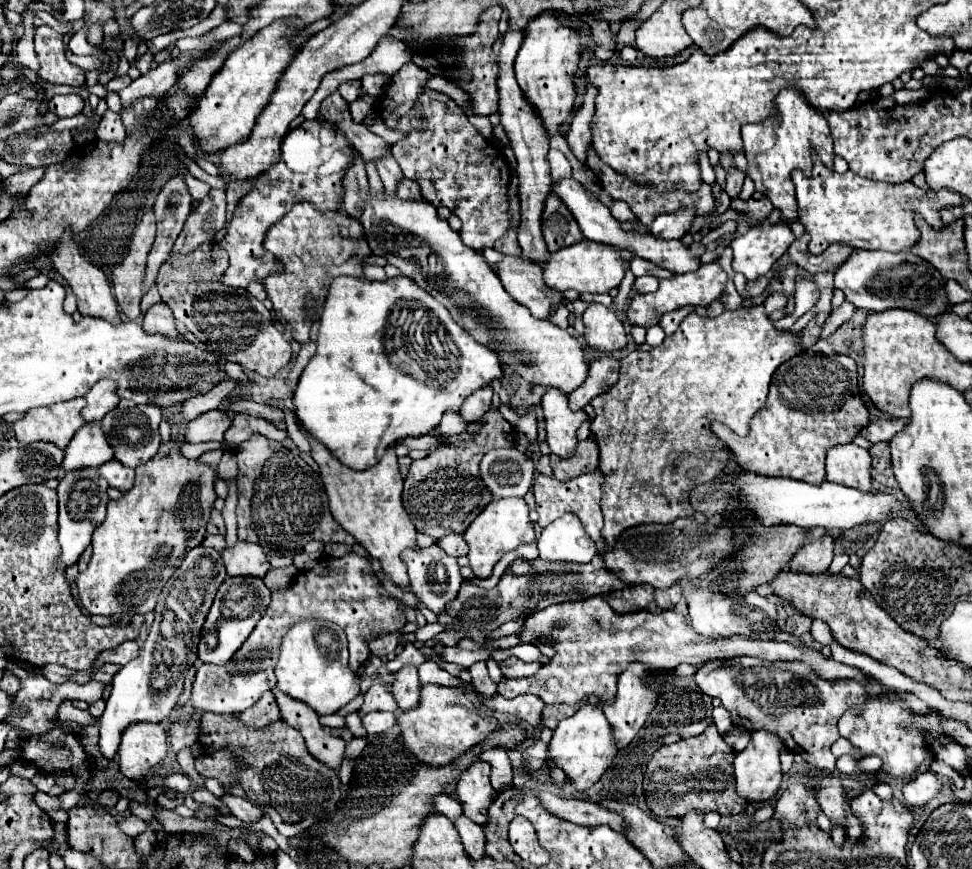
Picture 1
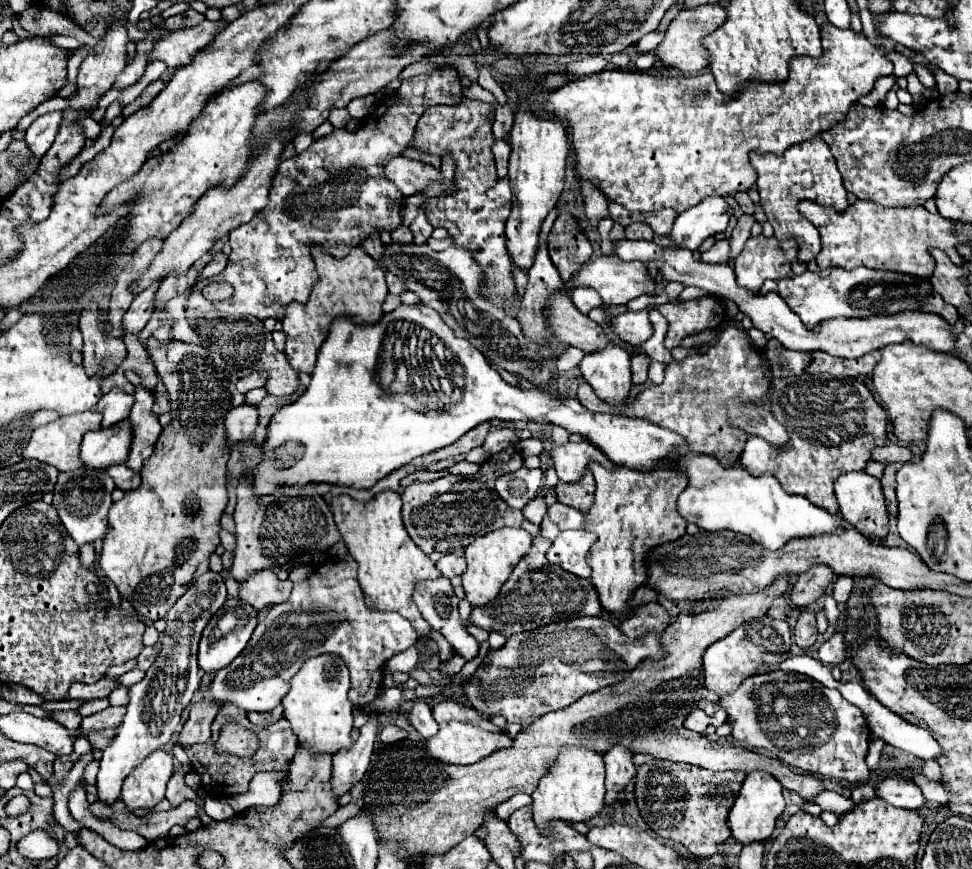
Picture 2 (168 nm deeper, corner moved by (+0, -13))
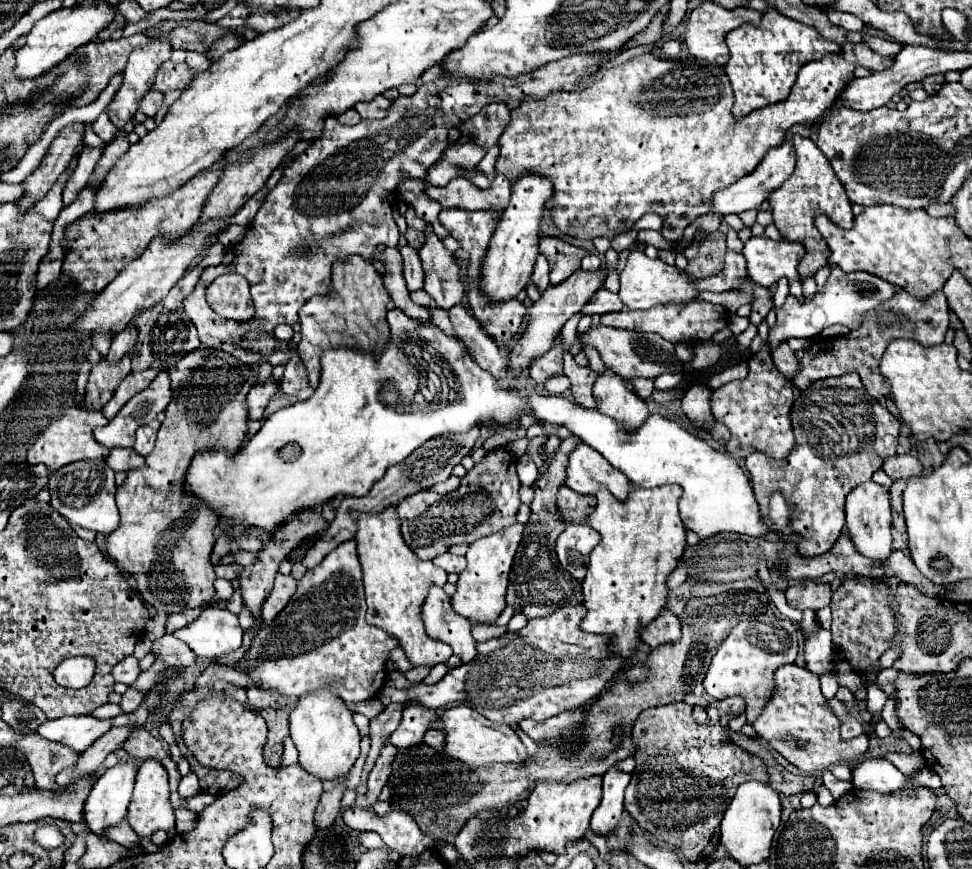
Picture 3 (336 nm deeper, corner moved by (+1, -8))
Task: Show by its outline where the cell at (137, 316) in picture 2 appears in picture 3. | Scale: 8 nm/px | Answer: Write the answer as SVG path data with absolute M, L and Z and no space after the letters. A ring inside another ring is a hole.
M128 328L128 330L122 330L120 334L116 334L112 340L110 352L106 356L108 362L120 362L120 358L124 358L132 352L134 344L136 344L136 330L134 328Z

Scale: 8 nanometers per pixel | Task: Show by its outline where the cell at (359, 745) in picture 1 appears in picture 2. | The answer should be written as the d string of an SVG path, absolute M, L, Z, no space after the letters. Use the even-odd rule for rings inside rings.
M371 713L367 723L359 729L359 739L353 743L353 747L349 751L337 751L337 755L333 755L331 785L337 797L347 793L365 775L373 753L373 743L379 729L383 727L383 721L385 717L381 713Z

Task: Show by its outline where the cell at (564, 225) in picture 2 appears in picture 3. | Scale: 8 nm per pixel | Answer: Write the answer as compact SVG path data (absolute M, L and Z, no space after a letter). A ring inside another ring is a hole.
M542 238L540 254L544 254L550 264L550 282L560 284L580 268L580 262L588 252L560 238Z

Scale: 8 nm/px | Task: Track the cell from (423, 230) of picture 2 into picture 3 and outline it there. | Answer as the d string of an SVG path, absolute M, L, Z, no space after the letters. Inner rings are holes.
M430 224L424 234L426 244L418 250L426 274L424 290L436 300L438 308L450 310L464 298L464 288L458 278L460 272L458 258L440 242L440 238L432 232Z

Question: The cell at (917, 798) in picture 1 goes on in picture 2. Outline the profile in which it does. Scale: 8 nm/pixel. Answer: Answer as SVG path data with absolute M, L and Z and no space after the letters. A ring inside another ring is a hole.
M887 777L885 781L881 781L877 785L877 795L895 807L903 807L911 811L923 807L925 803L925 797L915 783L903 781L899 777Z

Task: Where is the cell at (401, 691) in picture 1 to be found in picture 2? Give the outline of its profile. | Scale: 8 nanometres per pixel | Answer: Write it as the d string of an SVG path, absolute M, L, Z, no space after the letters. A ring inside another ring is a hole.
M425 701L413 703L411 711L407 713L407 719L423 737L431 737L437 733L437 723L431 717L431 707Z

